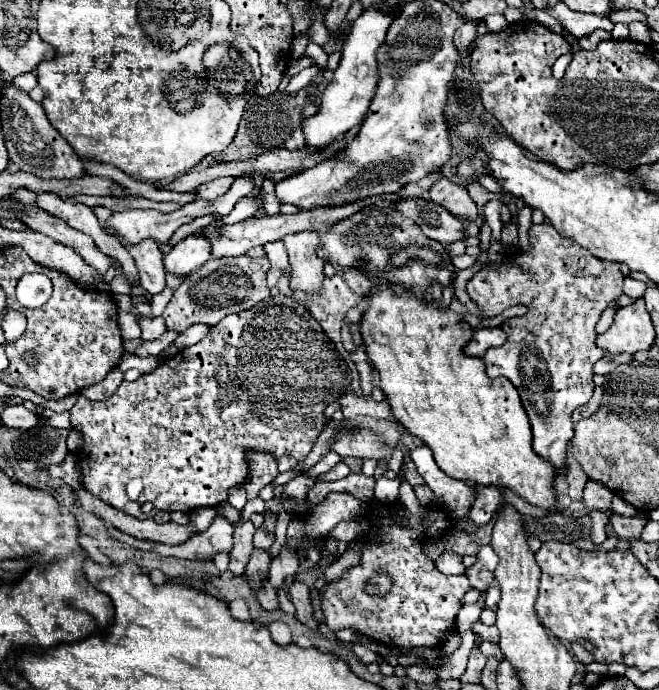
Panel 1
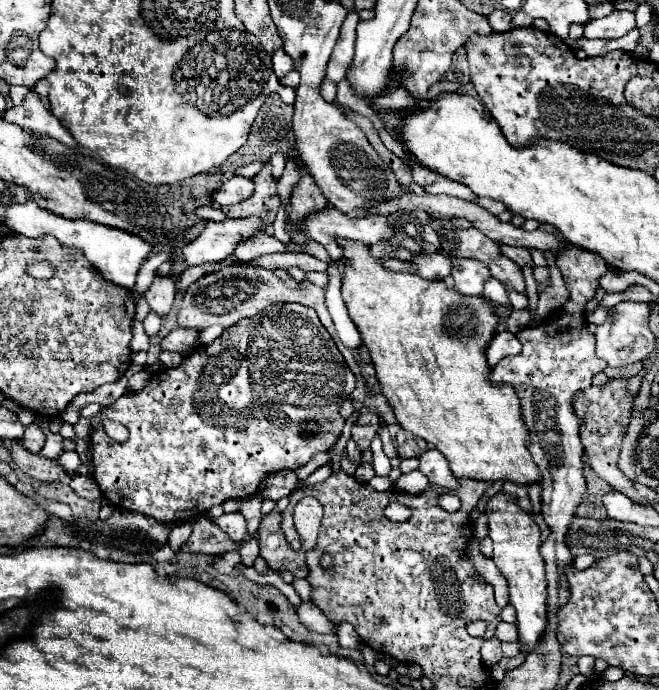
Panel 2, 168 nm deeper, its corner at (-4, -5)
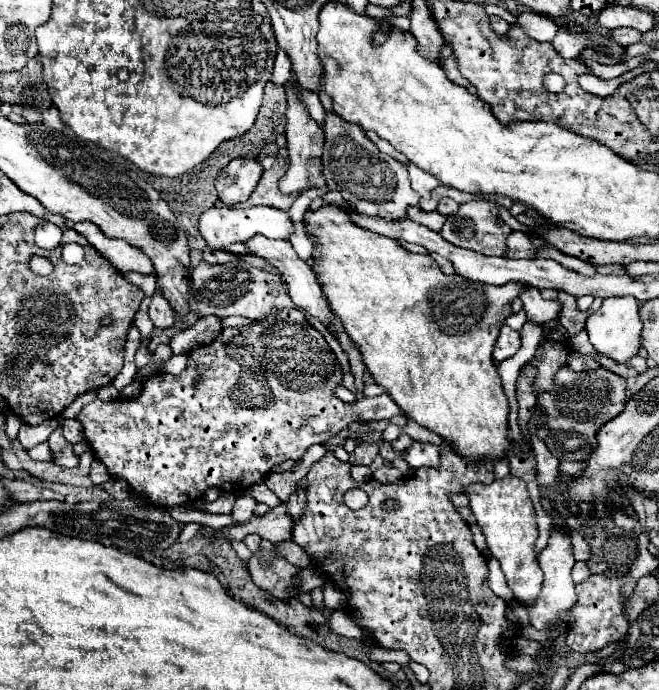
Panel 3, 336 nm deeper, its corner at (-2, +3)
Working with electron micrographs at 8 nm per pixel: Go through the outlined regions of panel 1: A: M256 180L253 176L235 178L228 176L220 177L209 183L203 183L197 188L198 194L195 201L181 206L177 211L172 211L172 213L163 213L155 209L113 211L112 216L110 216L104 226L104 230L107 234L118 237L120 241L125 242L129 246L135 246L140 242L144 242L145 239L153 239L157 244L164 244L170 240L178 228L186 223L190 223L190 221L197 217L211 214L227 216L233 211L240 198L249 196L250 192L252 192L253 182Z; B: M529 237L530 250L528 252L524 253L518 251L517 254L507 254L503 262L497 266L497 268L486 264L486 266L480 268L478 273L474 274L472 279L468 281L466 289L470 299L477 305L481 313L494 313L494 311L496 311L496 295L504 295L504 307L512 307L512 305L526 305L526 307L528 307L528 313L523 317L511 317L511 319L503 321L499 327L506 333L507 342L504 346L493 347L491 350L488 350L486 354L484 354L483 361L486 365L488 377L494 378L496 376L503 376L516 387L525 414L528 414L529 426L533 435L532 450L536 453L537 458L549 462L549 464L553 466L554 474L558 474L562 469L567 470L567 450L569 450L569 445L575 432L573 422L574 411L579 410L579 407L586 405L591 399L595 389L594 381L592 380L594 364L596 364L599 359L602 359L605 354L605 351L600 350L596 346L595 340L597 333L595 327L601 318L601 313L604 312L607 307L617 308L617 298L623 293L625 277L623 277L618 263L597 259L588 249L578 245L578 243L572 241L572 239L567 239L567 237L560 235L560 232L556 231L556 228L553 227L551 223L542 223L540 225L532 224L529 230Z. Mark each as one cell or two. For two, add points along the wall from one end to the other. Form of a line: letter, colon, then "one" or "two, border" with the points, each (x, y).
A: two, border (235, 178), (229, 189), (214, 199), (207, 199), (196, 195)
B: one

